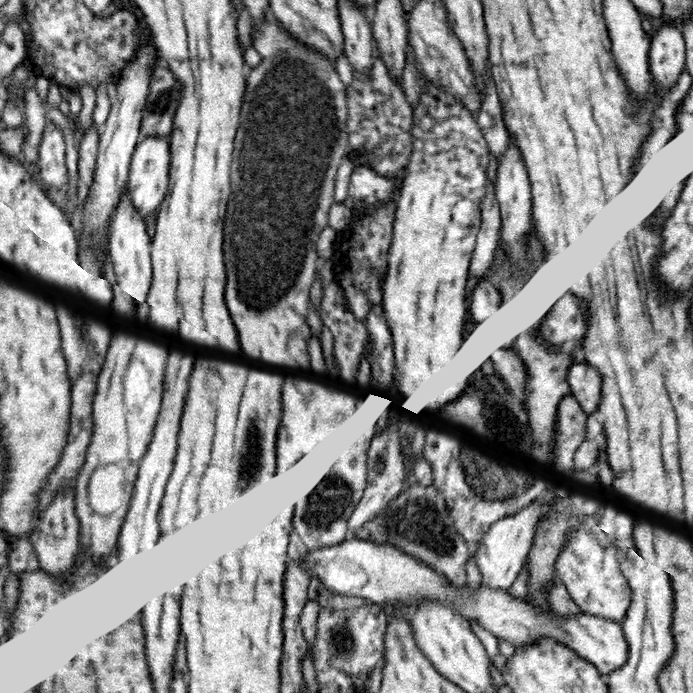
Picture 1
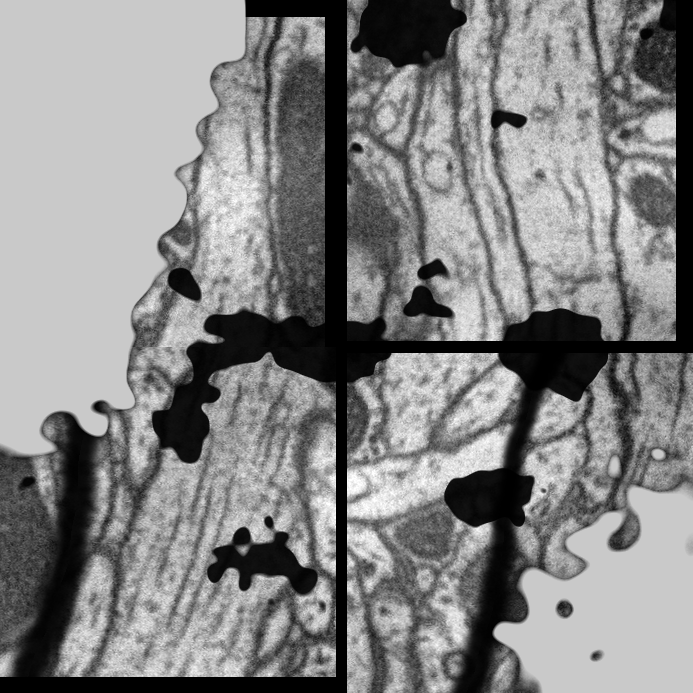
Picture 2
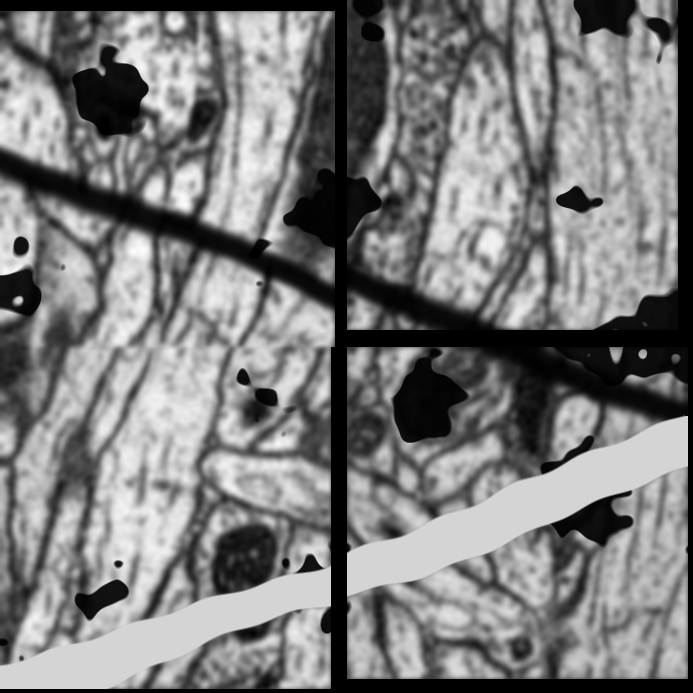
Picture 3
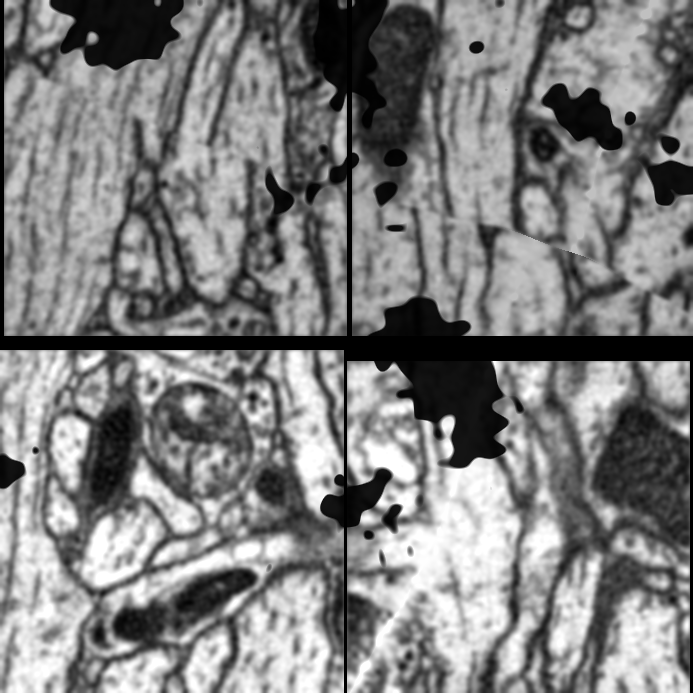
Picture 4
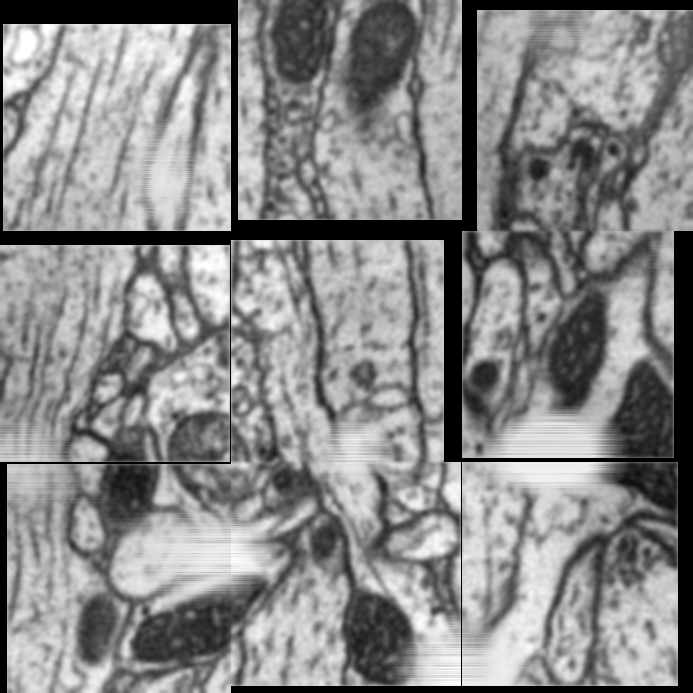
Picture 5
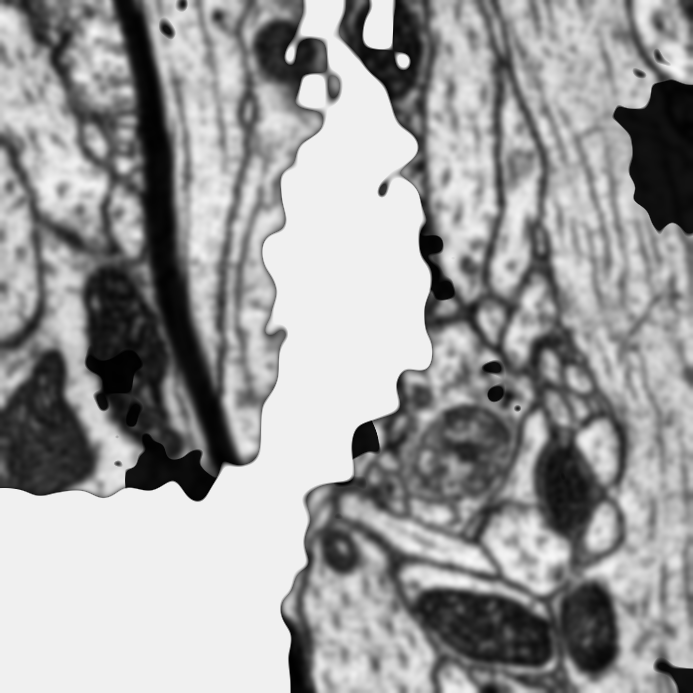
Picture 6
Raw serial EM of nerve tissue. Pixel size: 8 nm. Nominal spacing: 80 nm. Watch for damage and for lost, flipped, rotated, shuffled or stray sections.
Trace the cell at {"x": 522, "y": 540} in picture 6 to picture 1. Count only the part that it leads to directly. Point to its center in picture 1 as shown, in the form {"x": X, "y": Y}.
{"x": 587, "y": 565}

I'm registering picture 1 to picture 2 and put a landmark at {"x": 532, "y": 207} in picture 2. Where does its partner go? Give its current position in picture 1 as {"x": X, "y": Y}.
{"x": 194, "y": 459}

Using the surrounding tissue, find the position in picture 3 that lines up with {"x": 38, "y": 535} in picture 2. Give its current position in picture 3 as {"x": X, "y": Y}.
{"x": 371, "y": 126}

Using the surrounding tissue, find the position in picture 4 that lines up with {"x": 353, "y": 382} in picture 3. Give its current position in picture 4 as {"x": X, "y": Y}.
{"x": 297, "y": 446}

